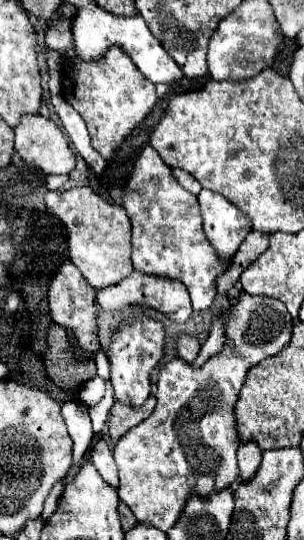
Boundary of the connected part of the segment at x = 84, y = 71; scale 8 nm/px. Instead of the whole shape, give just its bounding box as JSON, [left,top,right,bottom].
[45,20,157,160]

